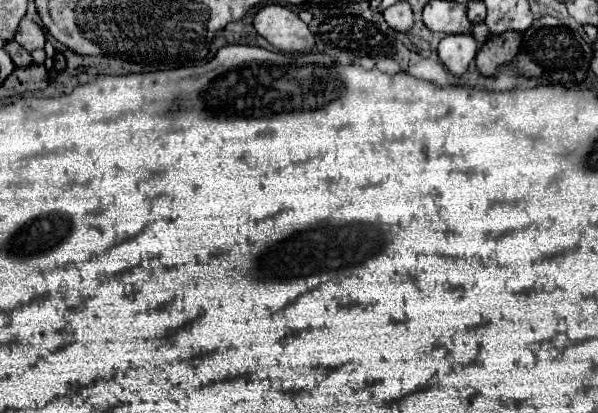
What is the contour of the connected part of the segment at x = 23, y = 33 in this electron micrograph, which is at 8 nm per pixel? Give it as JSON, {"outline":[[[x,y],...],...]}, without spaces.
{"outline":[[[22,19],[16,31],[16,41],[26,47],[26,51],[34,51],[34,49],[42,49],[46,35],[42,31],[40,25],[36,25],[32,19]]]}

